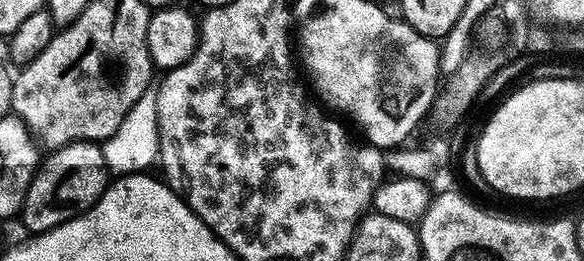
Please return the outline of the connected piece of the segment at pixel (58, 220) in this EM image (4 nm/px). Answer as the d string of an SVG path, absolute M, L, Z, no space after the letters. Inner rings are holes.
M82 140L66 144L48 156L51 157L38 165L24 196L21 219L31 234L53 230L89 210L99 201L109 183L109 169L98 143Z

